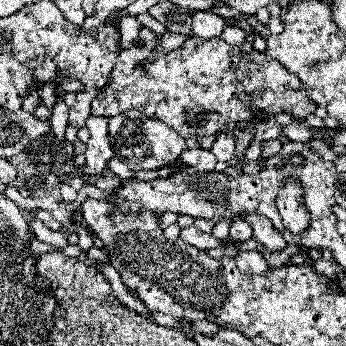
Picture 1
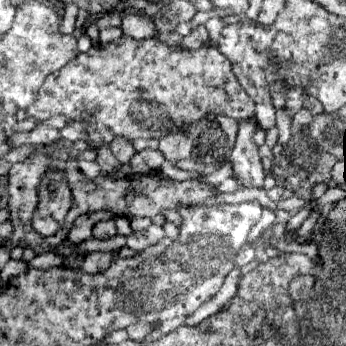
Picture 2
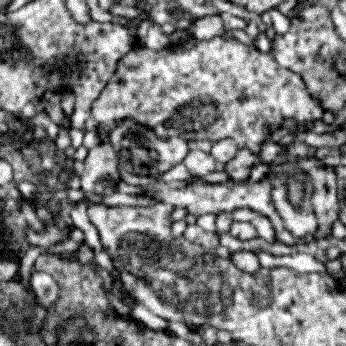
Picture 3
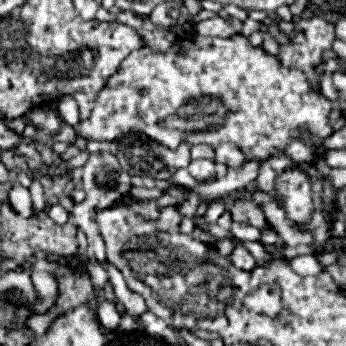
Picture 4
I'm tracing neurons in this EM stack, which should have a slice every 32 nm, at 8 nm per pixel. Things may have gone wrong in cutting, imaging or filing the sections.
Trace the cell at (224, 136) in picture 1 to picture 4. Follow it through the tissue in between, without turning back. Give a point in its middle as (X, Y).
(227, 154)

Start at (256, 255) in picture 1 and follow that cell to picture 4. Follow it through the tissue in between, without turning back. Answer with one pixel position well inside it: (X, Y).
(241, 259)

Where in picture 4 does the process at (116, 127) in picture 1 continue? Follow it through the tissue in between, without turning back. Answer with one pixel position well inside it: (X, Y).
(139, 156)

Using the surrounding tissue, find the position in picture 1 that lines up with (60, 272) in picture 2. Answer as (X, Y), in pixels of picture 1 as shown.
(285, 272)

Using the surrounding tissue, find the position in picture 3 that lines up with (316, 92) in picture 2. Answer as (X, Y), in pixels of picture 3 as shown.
(29, 92)

